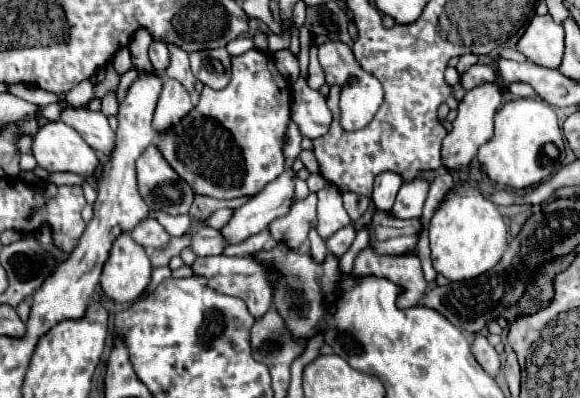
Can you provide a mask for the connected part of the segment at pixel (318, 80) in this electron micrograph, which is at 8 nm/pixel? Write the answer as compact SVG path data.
M311 45L311 61L309 61L309 87L319 89L325 84L325 74L319 61L317 61L317 45Z

